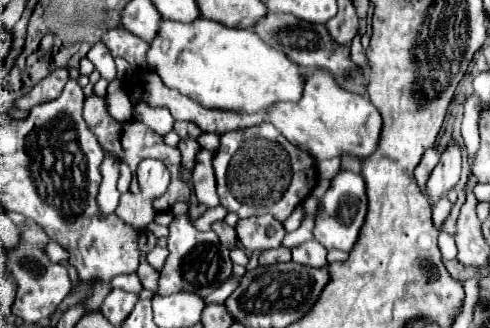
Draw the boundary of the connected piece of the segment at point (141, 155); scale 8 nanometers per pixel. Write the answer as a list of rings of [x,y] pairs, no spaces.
[[[92,93],[90,97],[86,97],[86,101],[84,101],[84,121],[86,121],[86,125],[90,127],[90,131],[98,137],[102,149],[114,153],[114,155],[118,157],[118,161],[122,161],[122,163],[126,163],[126,165],[130,167],[130,171],[132,171],[132,185],[130,185],[130,191],[138,191],[136,167],[138,167],[138,163],[140,163],[142,159],[148,159],[148,157],[150,157],[150,159],[158,159],[158,161],[162,161],[162,163],[168,167],[172,179],[170,179],[168,191],[166,191],[162,197],[158,197],[158,199],[154,201],[154,209],[156,209],[158,213],[168,211],[168,209],[174,205],[174,201],[178,201],[178,197],[182,197],[182,193],[186,193],[186,199],[190,197],[188,185],[182,185],[182,183],[178,181],[180,151],[178,151],[176,147],[168,147],[168,145],[162,141],[162,137],[160,137],[158,133],[154,133],[152,129],[148,129],[148,127],[146,127],[144,123],[140,123],[140,121],[124,121],[124,123],[120,123],[120,121],[112,119],[110,113],[108,113],[106,97],[98,97],[98,95],[94,95],[94,93]]]

